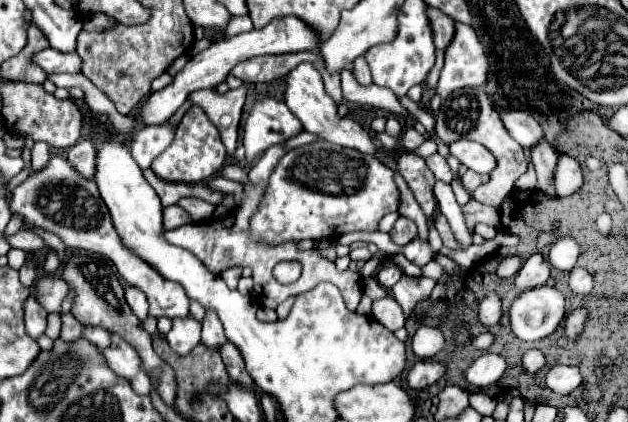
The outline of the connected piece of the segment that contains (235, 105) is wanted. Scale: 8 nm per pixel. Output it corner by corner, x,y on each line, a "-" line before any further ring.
241,85
239,89
227,91
225,95
219,95
215,89
201,89
189,95
191,103
203,107
209,119
221,131
221,139
229,155
233,155
237,147
237,131
239,131
241,111
245,105
245,95
247,95
245,85

